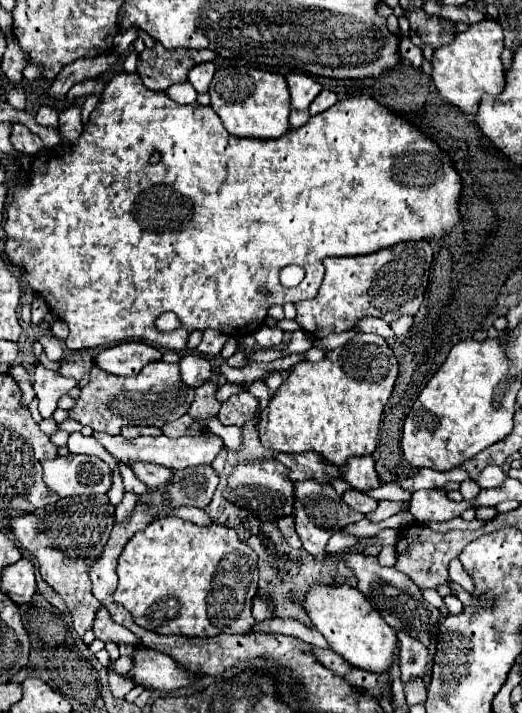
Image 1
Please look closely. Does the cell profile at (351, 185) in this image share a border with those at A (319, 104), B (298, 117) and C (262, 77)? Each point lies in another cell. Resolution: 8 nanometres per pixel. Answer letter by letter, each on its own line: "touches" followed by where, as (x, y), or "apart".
A: touches (327, 109)
B: touches (301, 126)
C: touches (242, 137)

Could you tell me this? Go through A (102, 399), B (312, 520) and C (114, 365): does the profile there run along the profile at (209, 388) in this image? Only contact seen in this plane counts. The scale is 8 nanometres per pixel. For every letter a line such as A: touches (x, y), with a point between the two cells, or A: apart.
A: touches (192, 402)
B: apart
C: apart

